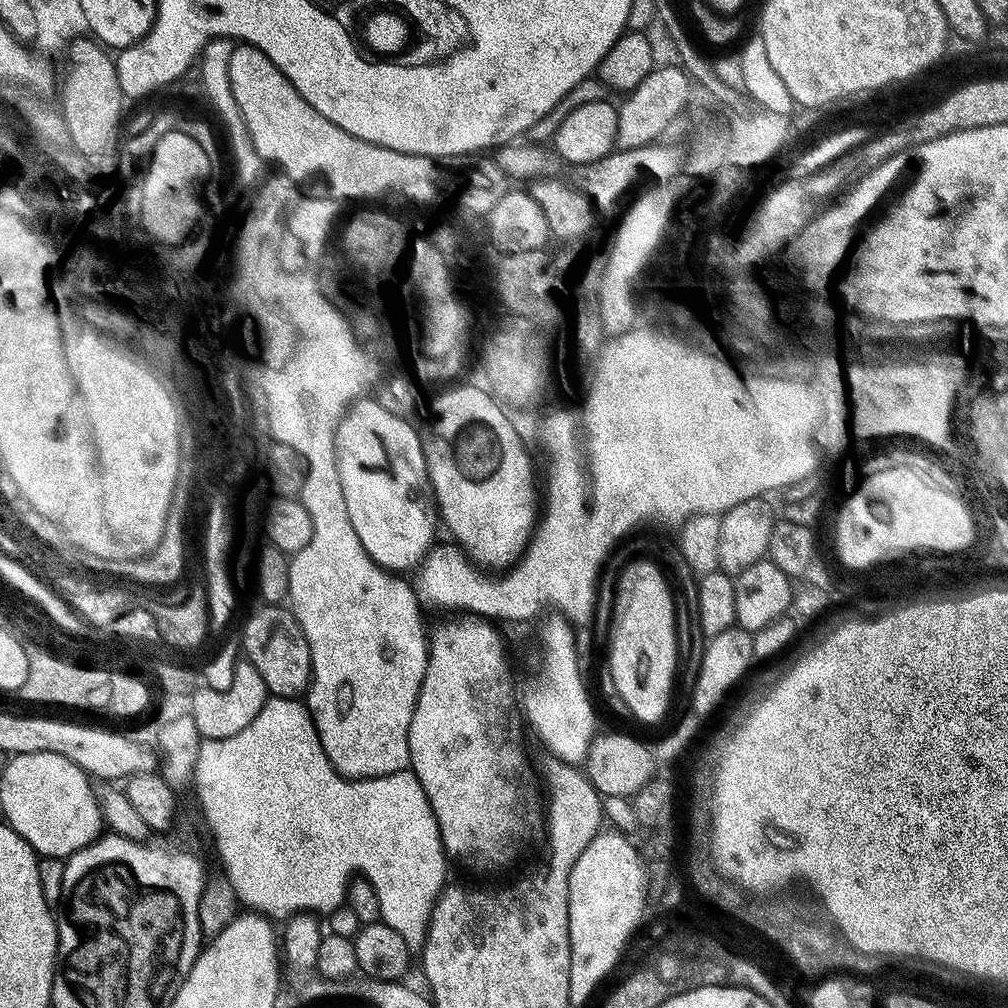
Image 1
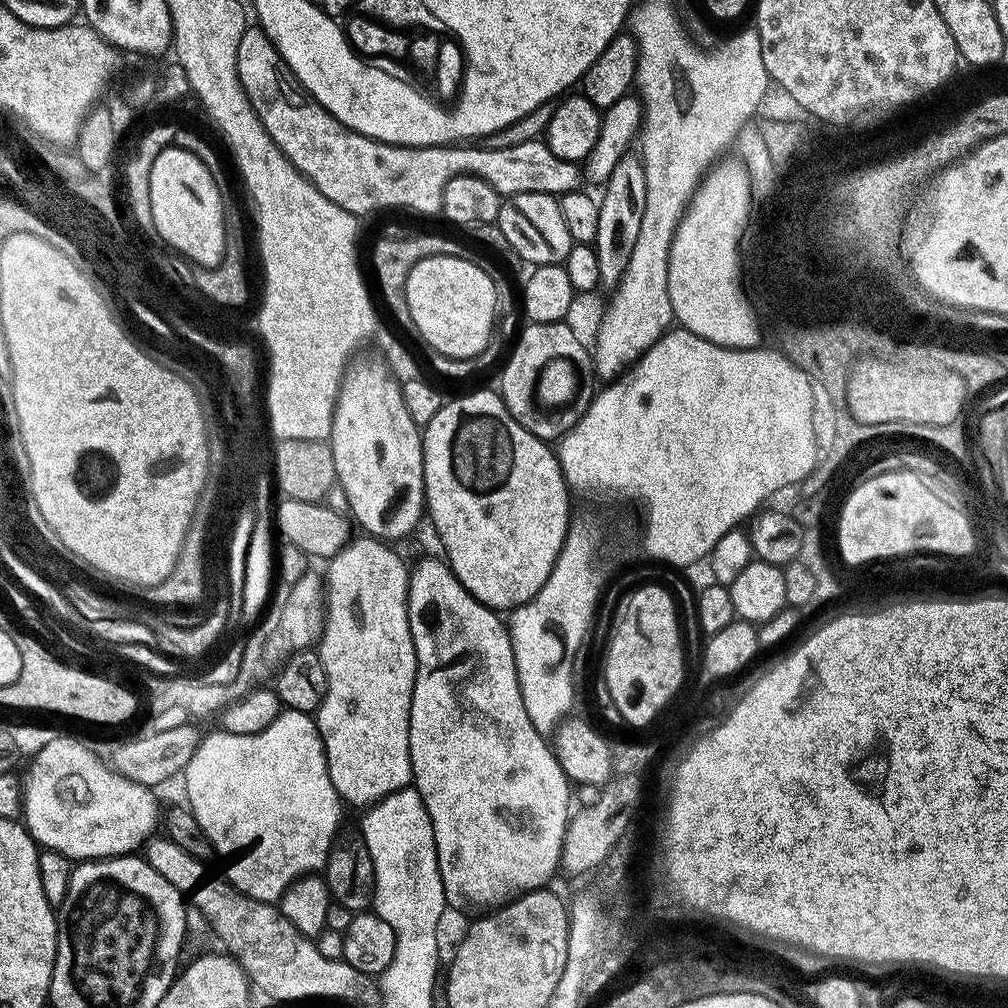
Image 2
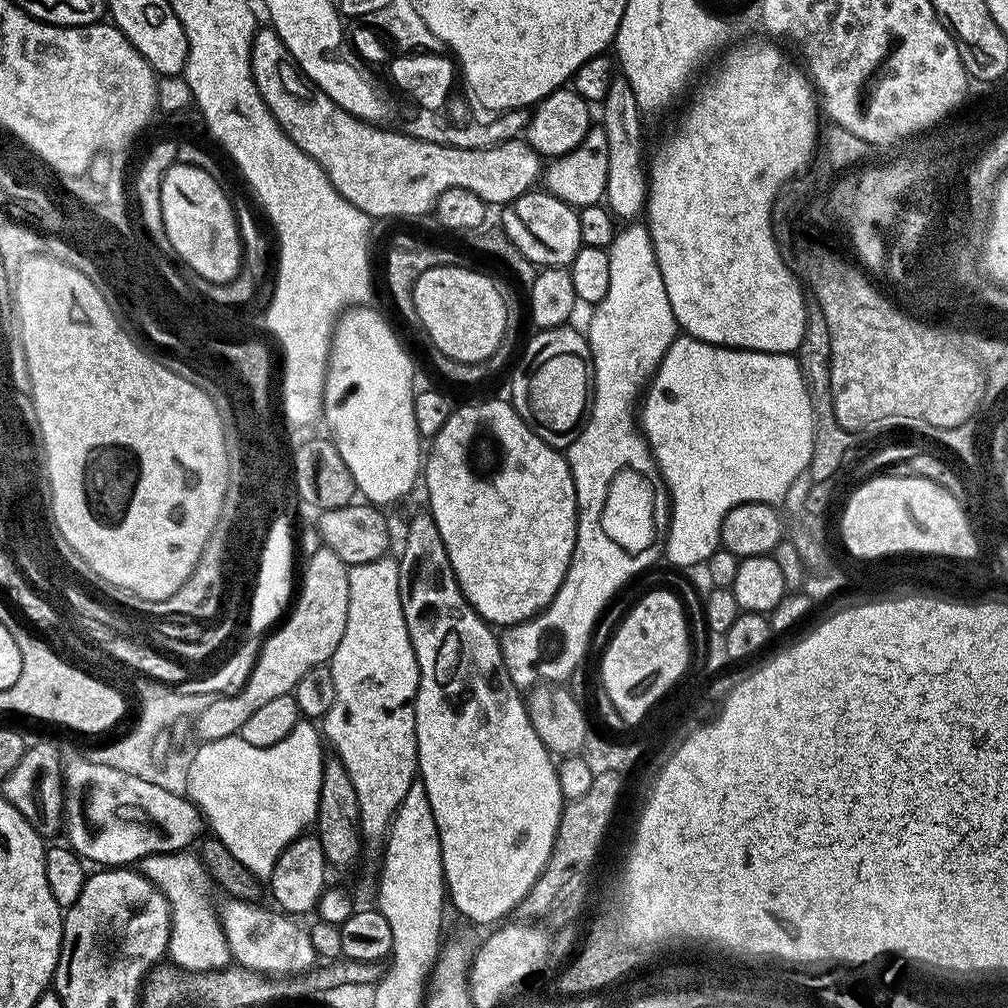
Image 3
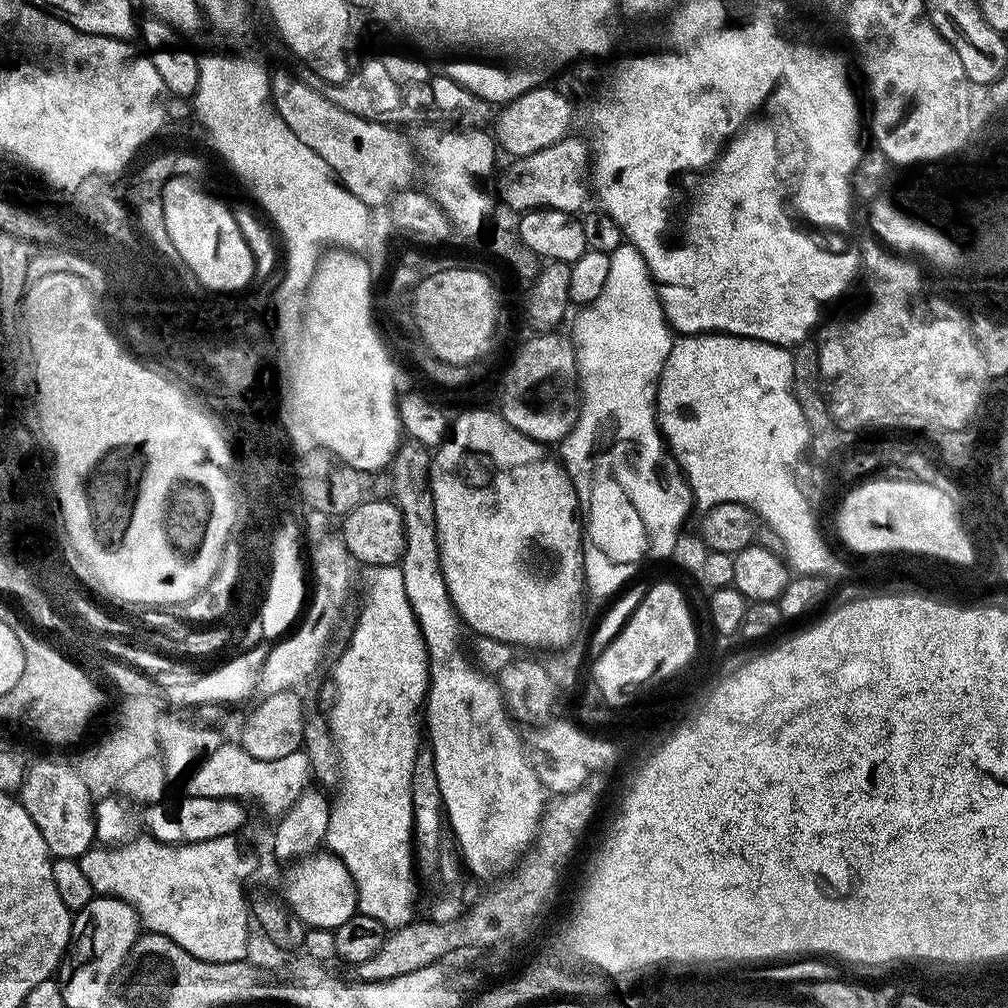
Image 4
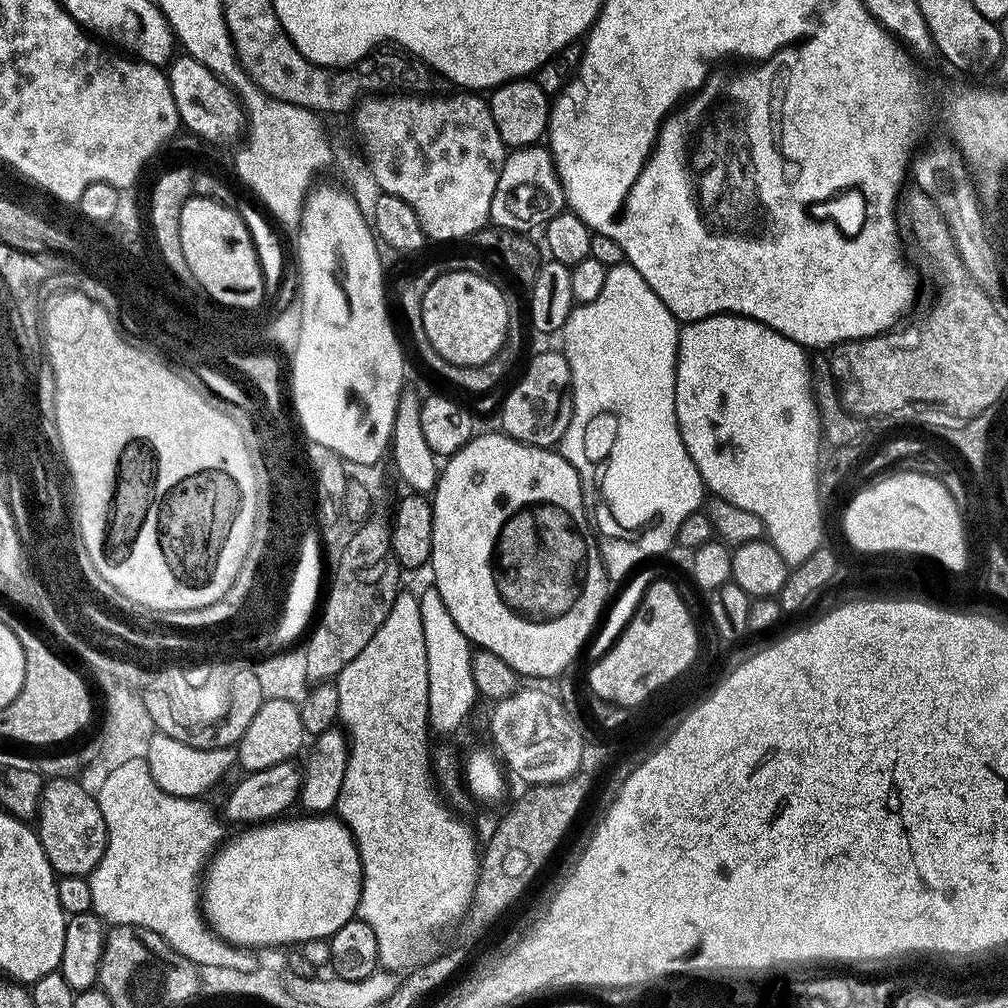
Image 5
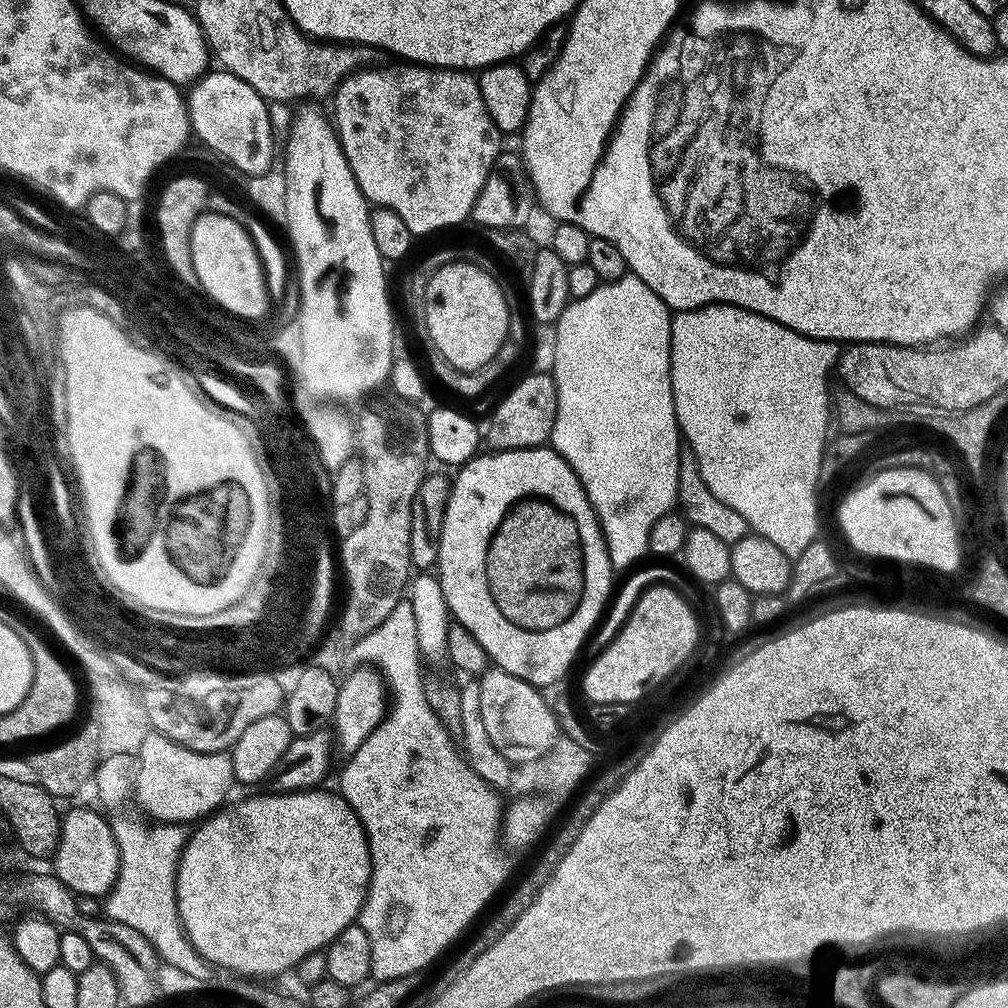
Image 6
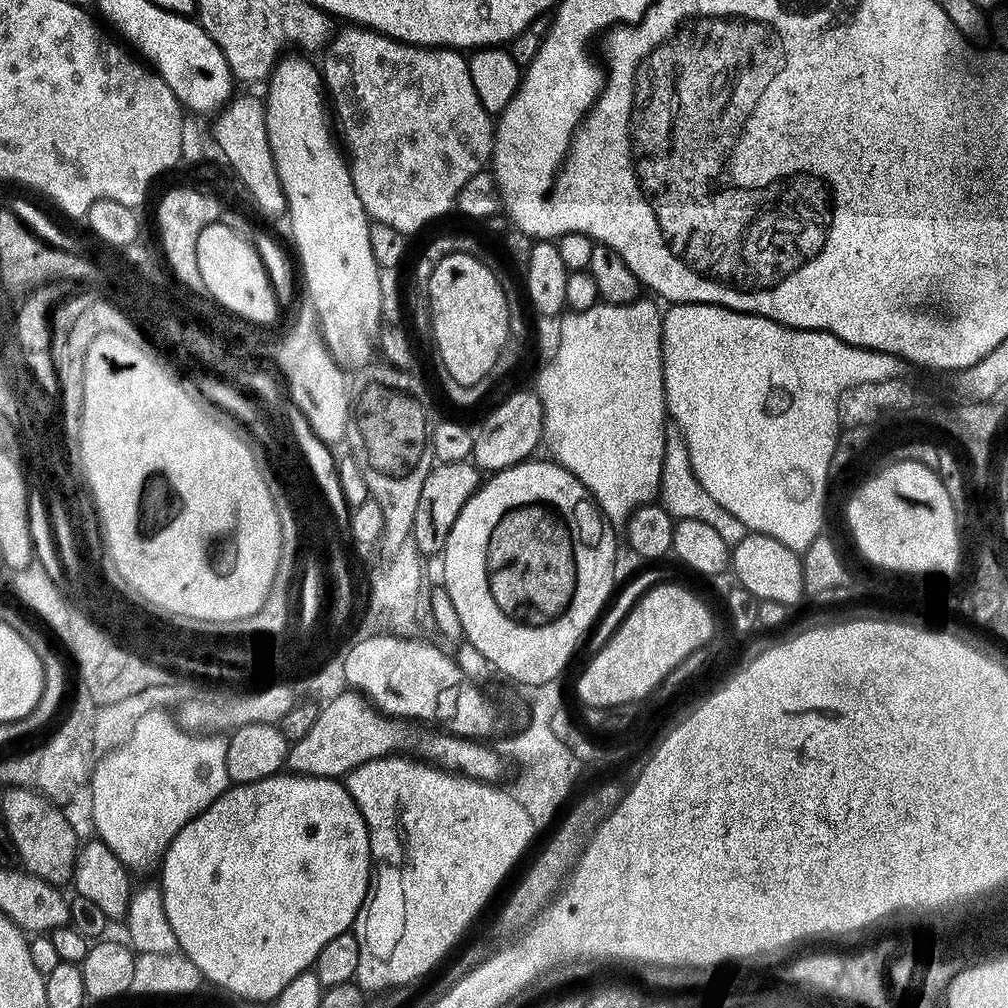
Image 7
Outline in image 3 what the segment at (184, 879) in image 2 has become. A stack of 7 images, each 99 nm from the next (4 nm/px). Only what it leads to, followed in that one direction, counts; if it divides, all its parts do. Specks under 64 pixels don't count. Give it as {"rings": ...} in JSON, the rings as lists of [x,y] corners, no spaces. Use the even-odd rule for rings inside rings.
{"rings":[[[231,897],[224,900],[222,906],[219,905],[218,915],[237,965],[273,978],[303,975],[317,965],[318,957],[308,931],[300,928],[295,919],[278,910],[268,910],[259,903]]]}

